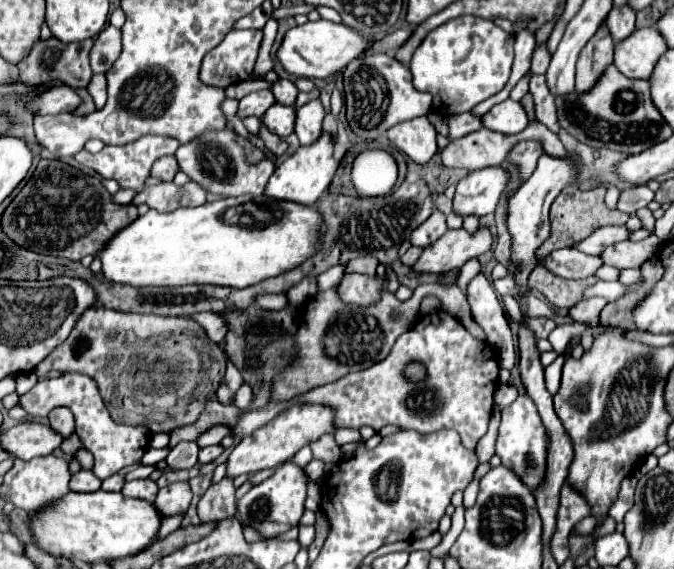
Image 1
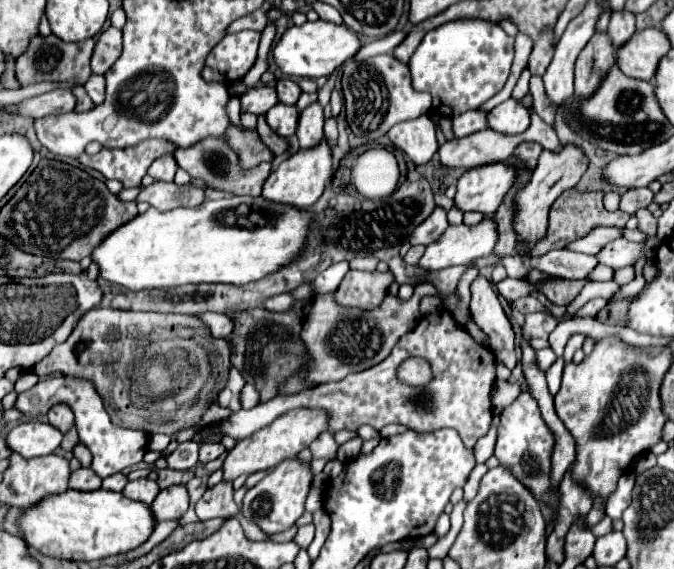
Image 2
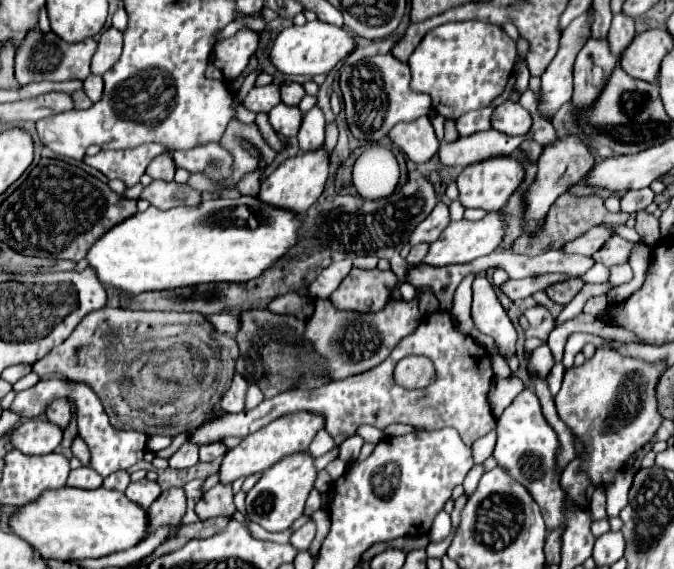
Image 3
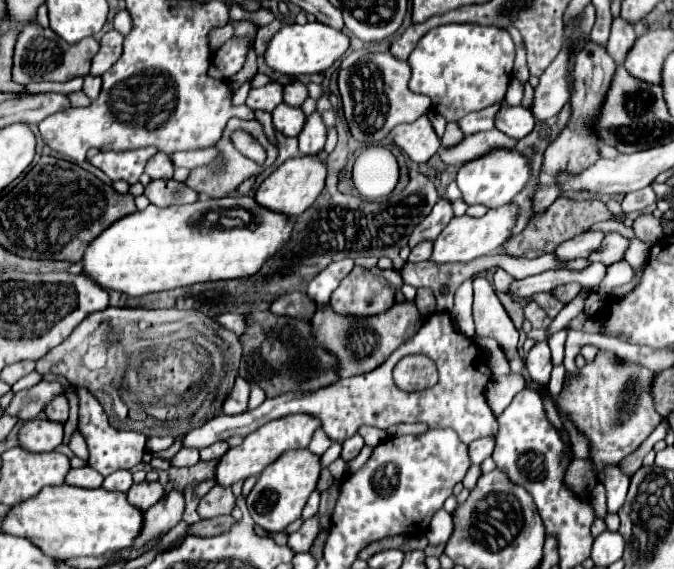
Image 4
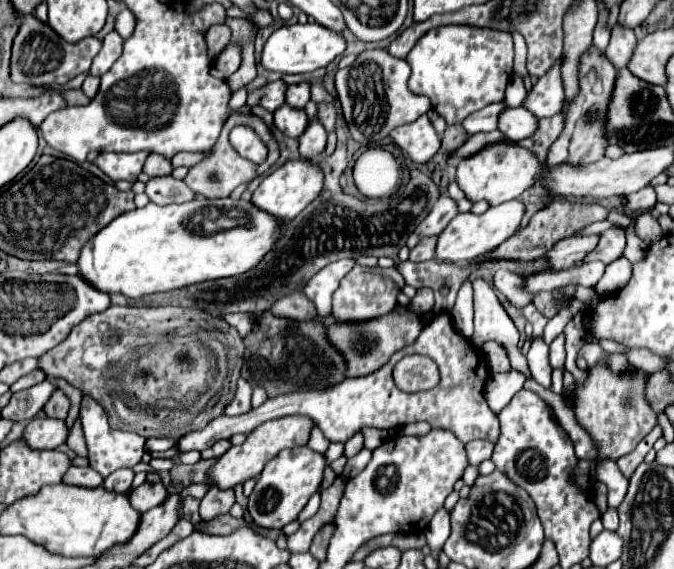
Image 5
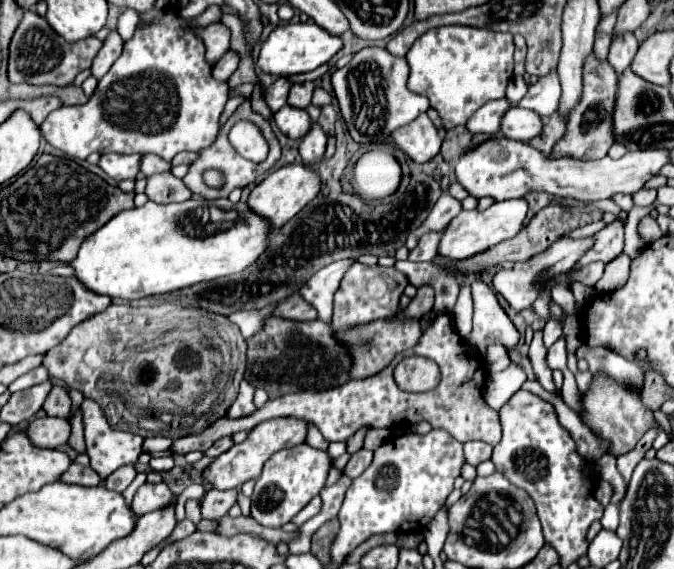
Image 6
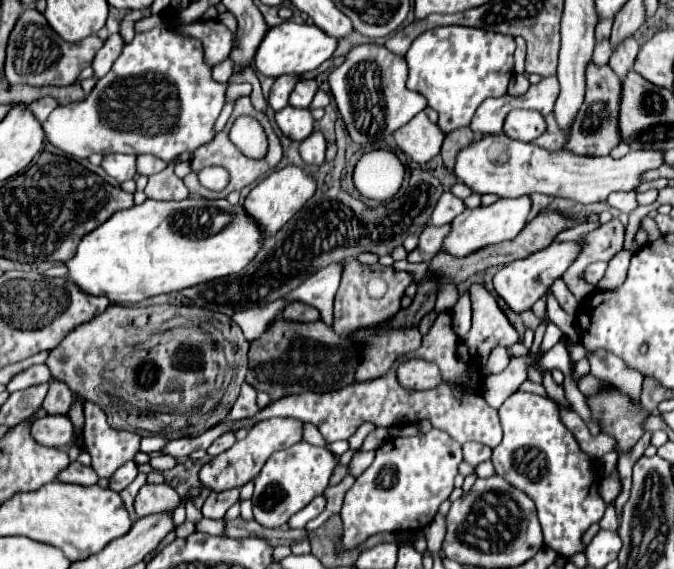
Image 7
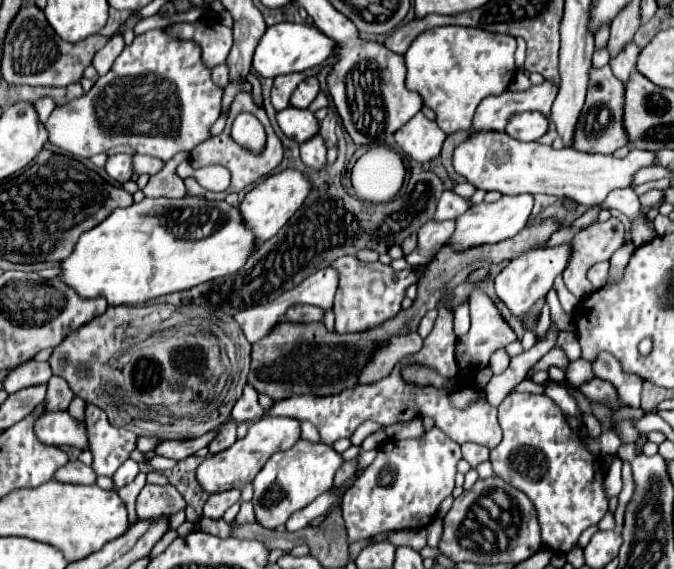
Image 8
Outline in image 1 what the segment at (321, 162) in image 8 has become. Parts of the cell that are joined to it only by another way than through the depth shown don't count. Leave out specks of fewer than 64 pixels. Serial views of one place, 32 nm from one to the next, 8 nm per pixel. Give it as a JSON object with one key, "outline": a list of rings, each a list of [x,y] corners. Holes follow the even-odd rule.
{"outline":[[[312,100],[302,108],[296,108],[296,136],[302,146],[314,144],[322,136],[322,120],[324,120],[324,108],[320,100]]]}

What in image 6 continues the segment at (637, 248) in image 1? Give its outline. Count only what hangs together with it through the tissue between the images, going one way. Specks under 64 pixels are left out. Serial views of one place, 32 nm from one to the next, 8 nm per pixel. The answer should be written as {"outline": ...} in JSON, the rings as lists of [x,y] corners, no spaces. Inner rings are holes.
{"outline":[[[614,220],[608,226],[604,226],[600,232],[596,232],[592,238],[594,238],[592,248],[584,252],[584,256],[574,264],[570,272],[578,272],[586,264],[596,262],[596,260],[602,260],[602,262],[614,260],[622,252],[622,246],[624,246],[624,224],[620,220]]]}

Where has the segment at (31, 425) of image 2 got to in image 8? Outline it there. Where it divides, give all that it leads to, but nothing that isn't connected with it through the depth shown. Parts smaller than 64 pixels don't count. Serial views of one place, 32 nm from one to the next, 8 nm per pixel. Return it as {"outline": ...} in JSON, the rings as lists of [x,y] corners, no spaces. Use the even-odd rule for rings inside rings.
{"outline":[[[44,412],[34,426],[40,442],[52,446],[74,446],[78,450],[88,448],[84,420],[72,418],[68,412]]]}

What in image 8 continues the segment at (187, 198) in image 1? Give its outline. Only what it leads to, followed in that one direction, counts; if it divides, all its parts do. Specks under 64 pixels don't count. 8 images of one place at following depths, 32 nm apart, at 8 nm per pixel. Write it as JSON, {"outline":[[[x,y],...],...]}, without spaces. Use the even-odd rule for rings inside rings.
{"outline":[[[180,152],[176,154],[172,160],[168,160],[164,164],[164,168],[150,176],[148,184],[142,188],[144,196],[150,196],[150,198],[156,198],[156,196],[168,196],[168,198],[182,198],[186,196],[186,188],[184,188],[184,182],[182,178],[176,174],[176,166],[184,160],[188,160],[190,154],[188,152]]]}

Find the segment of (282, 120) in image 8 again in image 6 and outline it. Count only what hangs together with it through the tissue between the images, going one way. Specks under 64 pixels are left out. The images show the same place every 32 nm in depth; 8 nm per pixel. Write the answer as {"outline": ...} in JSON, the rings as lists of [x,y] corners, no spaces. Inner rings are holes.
{"outline":[[[284,106],[274,114],[276,126],[280,128],[280,132],[292,140],[302,140],[306,136],[306,132],[310,132],[312,128],[312,118],[308,116],[306,110],[294,108],[294,106]]]}

